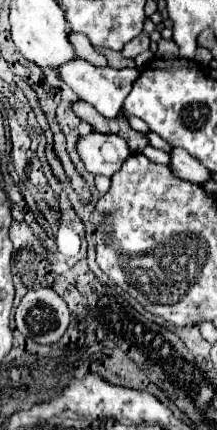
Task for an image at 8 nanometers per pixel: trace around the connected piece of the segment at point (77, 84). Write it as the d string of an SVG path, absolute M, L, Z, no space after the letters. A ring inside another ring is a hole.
M75 57L73 61L67 61L65 65L61 65L61 69L57 69L57 75L63 83L67 83L81 101L91 103L101 115L113 119L123 111L123 101L129 95L133 81L139 77L137 69L113 69L113 67L95 67L89 61Z

